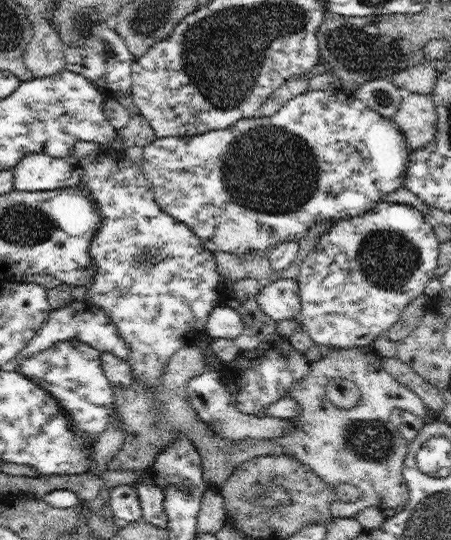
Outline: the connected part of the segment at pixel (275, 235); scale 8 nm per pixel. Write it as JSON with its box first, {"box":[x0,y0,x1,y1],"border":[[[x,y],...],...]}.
{"box":[139,89,410,254],"border":[[[317,89],[307,90],[296,95],[275,112],[275,115],[266,118],[240,119],[228,128],[218,128],[203,132],[201,135],[185,135],[177,137],[155,138],[153,143],[144,146],[143,156],[139,161],[143,175],[152,183],[155,201],[161,210],[172,215],[176,220],[186,223],[191,231],[202,241],[203,247],[212,252],[225,252],[230,254],[245,254],[268,252],[278,243],[291,240],[299,241],[316,223],[328,219],[353,218],[365,214],[383,201],[392,192],[402,188],[407,164],[410,160],[408,141],[403,132],[392,118],[383,117],[363,103],[354,93],[345,89]]]}

